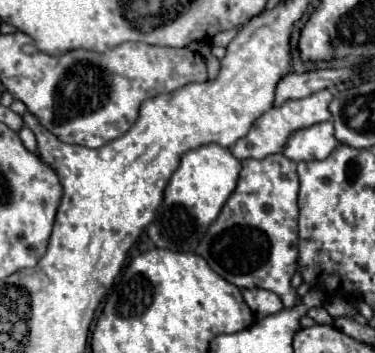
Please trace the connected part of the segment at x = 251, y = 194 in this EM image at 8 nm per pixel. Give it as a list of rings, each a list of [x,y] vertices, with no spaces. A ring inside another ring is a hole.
[[[271,154],[261,160],[243,160],[235,192],[229,196],[219,218],[207,228],[195,250],[221,278],[237,288],[265,288],[275,292],[285,310],[291,310],[301,300],[291,286],[299,256],[299,236],[295,234],[299,218],[297,192],[297,164],[283,154]]]

